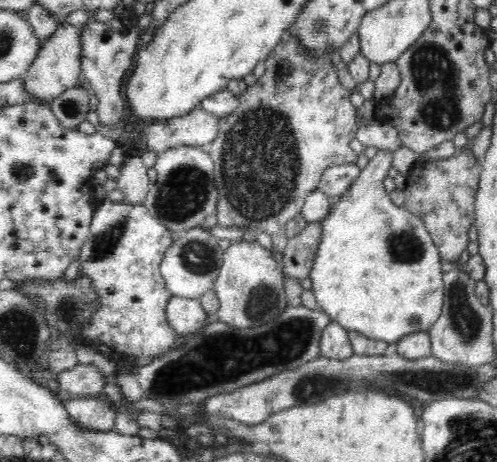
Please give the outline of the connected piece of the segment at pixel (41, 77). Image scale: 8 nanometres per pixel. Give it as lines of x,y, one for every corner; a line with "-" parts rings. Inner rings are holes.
70,23
58,24
56,31
44,40
30,69
22,76
24,91
29,97
40,99
40,103
50,105
53,98
79,84
82,79
81,31
82,27
78,28

